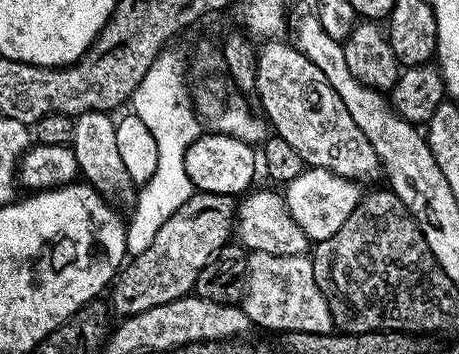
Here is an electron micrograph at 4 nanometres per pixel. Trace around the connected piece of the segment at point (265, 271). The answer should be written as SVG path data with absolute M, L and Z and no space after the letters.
M252 252L247 258L247 296L241 308L251 320L252 326L276 329L279 335L289 333L329 333L335 329L335 320L329 311L325 295L313 279L311 257L282 257L268 253Z

